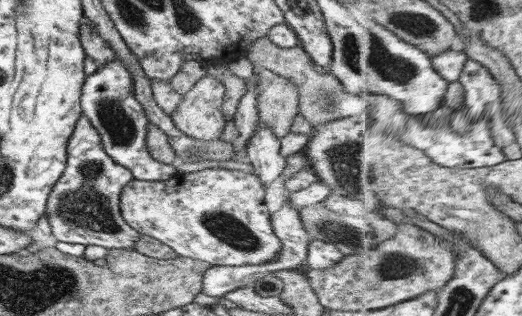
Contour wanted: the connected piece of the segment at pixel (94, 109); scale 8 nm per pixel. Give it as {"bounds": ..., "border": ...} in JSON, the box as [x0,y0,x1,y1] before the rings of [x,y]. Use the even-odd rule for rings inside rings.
{"bounds":[80,61,177,181],"border":[[[119,61],[107,62],[93,75],[86,76],[80,97],[82,114],[89,118],[99,132],[107,155],[126,167],[135,179],[141,181],[165,181],[177,174],[175,167],[151,157],[146,142],[148,120],[145,108],[138,102],[132,73]]]}

